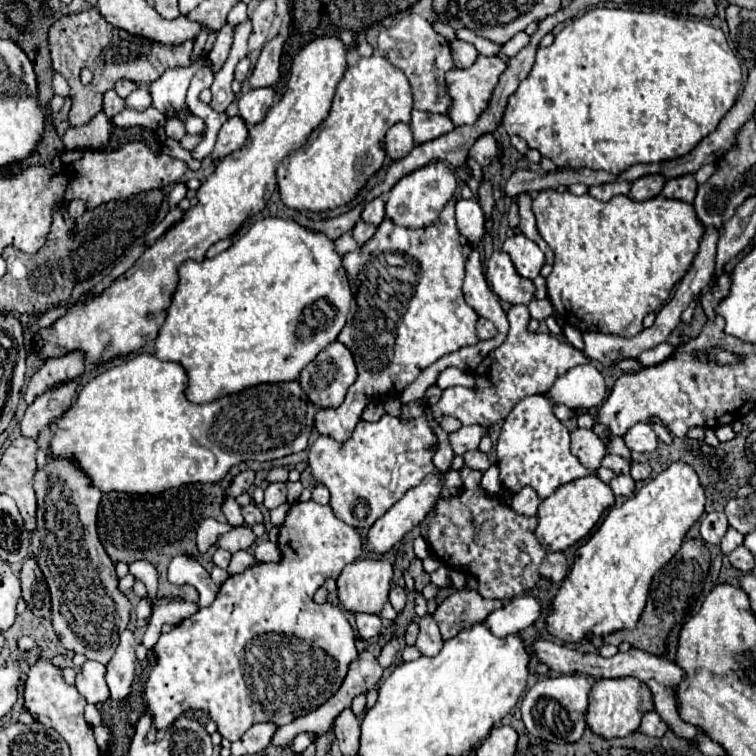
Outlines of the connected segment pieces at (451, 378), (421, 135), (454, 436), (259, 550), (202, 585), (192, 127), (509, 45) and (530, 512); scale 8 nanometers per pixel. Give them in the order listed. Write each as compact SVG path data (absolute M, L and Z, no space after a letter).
M447 368L441 372L439 380L437 380L439 388L449 388L449 386L465 386L465 388L473 388L475 386L475 378L469 372L457 370L457 368Z
M413 110L411 116L413 116L411 130L413 130L415 144L429 142L429 140L439 138L441 134L447 134L449 130L455 128L453 122L449 120L449 116L445 116L445 114L431 114L431 112Z
M463 426L457 432L449 434L449 444L455 450L455 454L463 454L467 450L477 450L483 434L485 434L483 426Z
M261 542L261 544L257 544L253 556L255 556L257 562L275 562L275 560L279 560L277 544L273 544L273 542Z
M175 556L171 560L169 582L195 586L203 598L203 608L211 606L219 592L219 586L209 578L209 574L203 570L203 566L191 556Z
M191 115L185 121L186 133L188 134L200 134L205 129L205 124L202 119L195 115Z
M520 32L512 37L508 42L506 42L501 47L501 52L507 56L508 58L514 56L521 50L521 48L525 47L530 40L530 36L525 32Z
M523 486L521 490L517 490L517 494L511 494L511 508L525 516L535 516L539 502L541 500L531 486Z

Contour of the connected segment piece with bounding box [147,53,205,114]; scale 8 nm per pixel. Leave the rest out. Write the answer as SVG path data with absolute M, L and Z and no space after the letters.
M205 53L187 68L169 68L159 80L151 82L147 88L153 98L153 108L175 114L185 108L185 94L189 88L189 82L198 68L205 64Z

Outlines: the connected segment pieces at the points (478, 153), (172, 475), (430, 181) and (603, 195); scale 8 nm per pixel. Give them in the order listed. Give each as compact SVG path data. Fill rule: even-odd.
M493 134L481 136L481 138L471 146L469 154L471 154L481 166L487 166L487 164L497 156L497 142L495 142Z
M139 354L121 366L113 366L113 368L105 370L103 374L95 376L93 380L89 380L83 386L83 390L79 392L77 402L57 420L55 436L49 442L51 452L55 456L75 456L77 464L91 476L93 486L97 486L101 492L117 490L117 492L129 492L129 494L159 494L163 490L177 488L183 484L195 484L195 482L203 482L203 484L211 482L213 484L213 482L223 480L225 474L241 462L253 462L253 460L267 462L267 460L283 458L283 456L289 456L289 454L295 454L295 452L301 452L307 448L309 436L315 428L315 414L319 408L313 406L313 402L309 402L309 398L305 398L305 392L301 390L301 384L297 380L279 382L279 384L257 384L257 386L251 386L243 392L221 396L221 398L217 398L213 402L205 402L205 404L193 404L187 400L187 396L185 396L187 384L189 384L187 370L179 362L165 362L165 360L159 360L155 354Z
M431 162L419 170L413 170L411 174L403 176L389 190L387 202L385 202L385 212L399 226L423 228L437 218L437 214L447 204L447 200L453 198L455 188L457 188L457 182L455 182L455 174L451 172L451 168L443 162Z
M621 180L621 182L609 182L609 184L601 184L601 186L591 186L589 194L601 202L611 200L617 194L629 194L631 190L631 182Z

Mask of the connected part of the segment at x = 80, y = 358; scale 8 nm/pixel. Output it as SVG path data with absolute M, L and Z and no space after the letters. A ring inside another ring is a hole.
M73 350L73 352L57 356L57 358L47 358L45 364L33 374L33 378L27 386L25 402L31 404L35 400L35 396L43 394L45 390L53 388L55 384L59 384L63 380L77 378L83 372L85 372L85 356L79 350Z

